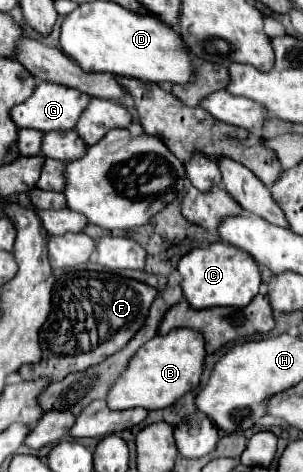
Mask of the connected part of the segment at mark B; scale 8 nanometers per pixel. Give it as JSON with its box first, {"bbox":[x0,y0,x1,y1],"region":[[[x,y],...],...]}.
{"bbox":[105,329,203,411],"region":[[[173,329],[167,335],[155,335],[131,357],[127,369],[111,385],[105,403],[109,409],[143,407],[147,411],[153,411],[169,407],[181,395],[199,385],[203,359],[203,337],[199,337],[199,333],[195,333],[193,329]]]}

